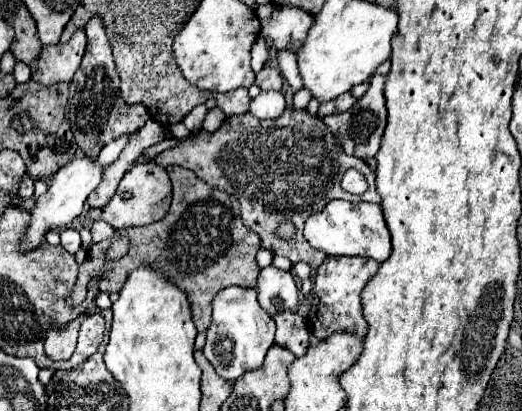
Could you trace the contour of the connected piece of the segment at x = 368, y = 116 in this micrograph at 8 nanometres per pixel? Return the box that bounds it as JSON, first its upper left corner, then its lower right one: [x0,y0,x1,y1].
[325,74,387,158]

